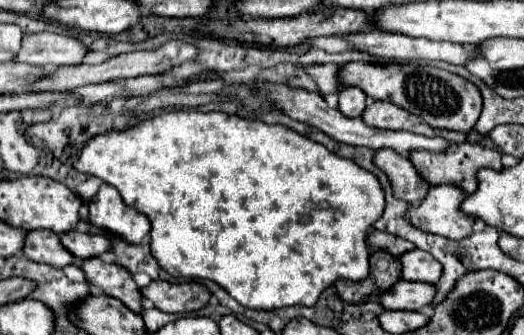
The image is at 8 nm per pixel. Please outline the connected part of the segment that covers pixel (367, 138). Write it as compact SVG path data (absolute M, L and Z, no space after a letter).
M259 84L259 88L265 88L271 98L277 102L277 106L291 118L311 124L319 130L323 130L327 136L331 136L337 142L343 144L351 144L351 146L365 146L371 150L381 150L381 148L391 148L395 152L399 152L401 156L409 156L413 150L427 150L431 154L441 154L445 152L451 142L445 138L427 138L421 134L413 134L413 132L393 132L393 130L379 130L379 128L371 128L367 124L363 124L361 118L347 118L343 116L337 108L329 108L325 98L321 94L311 94L305 92L301 88L289 88L289 86L279 86L279 84Z

